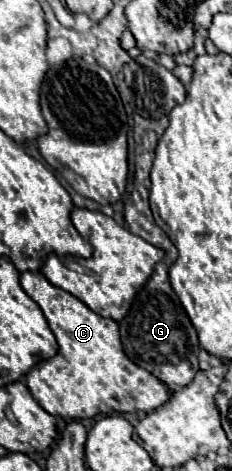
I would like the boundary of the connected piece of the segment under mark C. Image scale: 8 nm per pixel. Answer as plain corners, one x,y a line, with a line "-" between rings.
24,272
20,276
24,292
42,308
56,340
58,354
36,364
26,374
26,386
34,400
48,412
66,420
84,420
98,414
154,412
170,400
170,390
162,380
138,368
124,352
118,324
92,312
82,300
48,282
42,272

